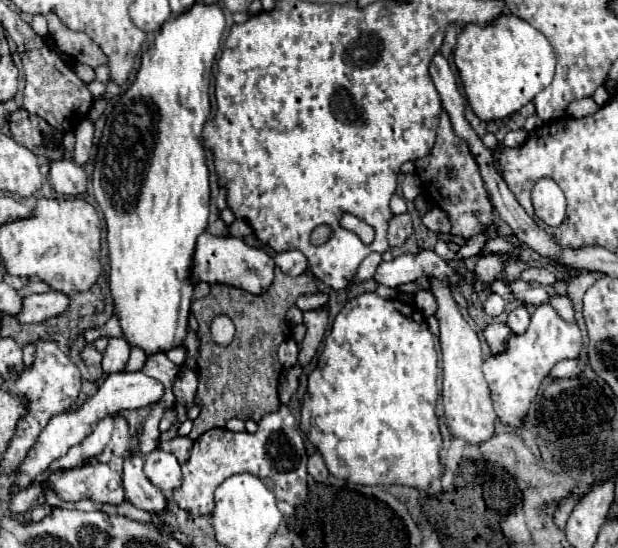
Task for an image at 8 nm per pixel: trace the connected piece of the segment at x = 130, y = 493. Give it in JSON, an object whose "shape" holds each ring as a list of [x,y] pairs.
{"shape":[[[133,455],[127,457],[123,463],[123,487],[127,501],[133,503],[137,509],[149,513],[161,513],[167,509],[167,499],[145,475],[143,471],[143,457]]]}

